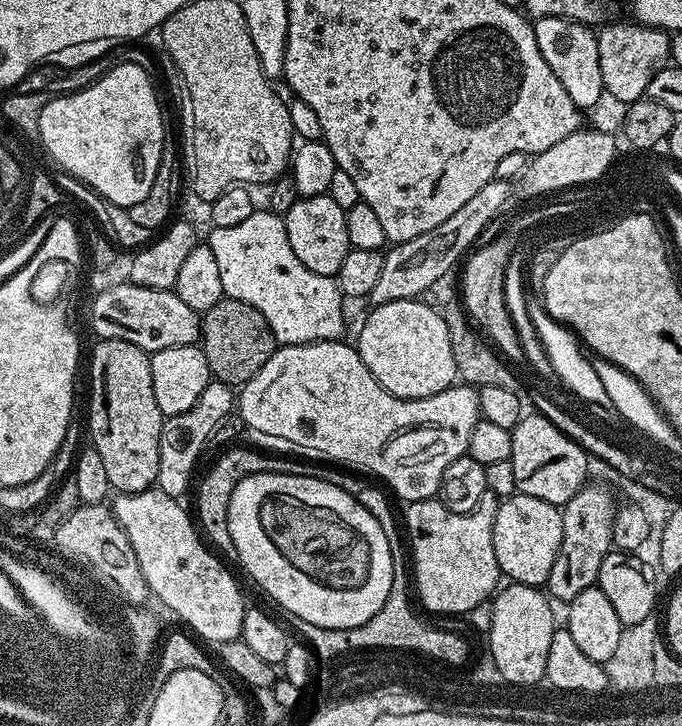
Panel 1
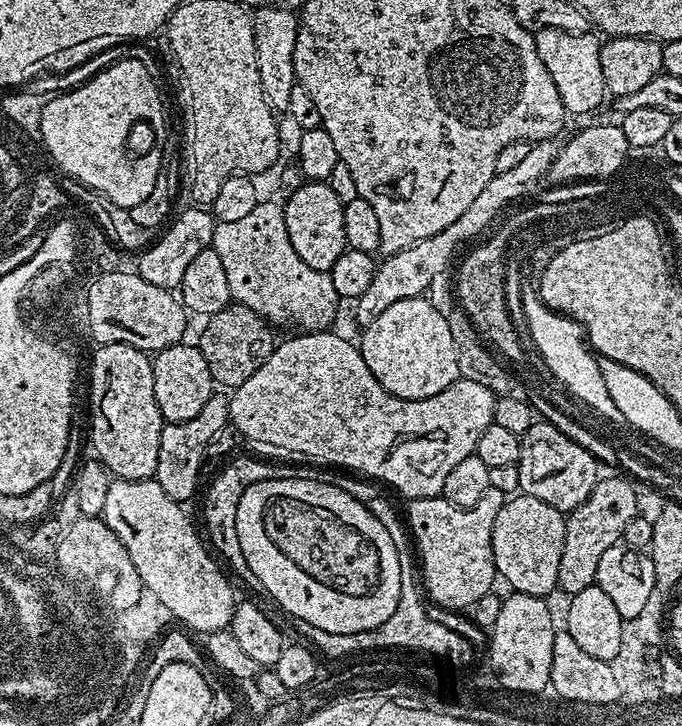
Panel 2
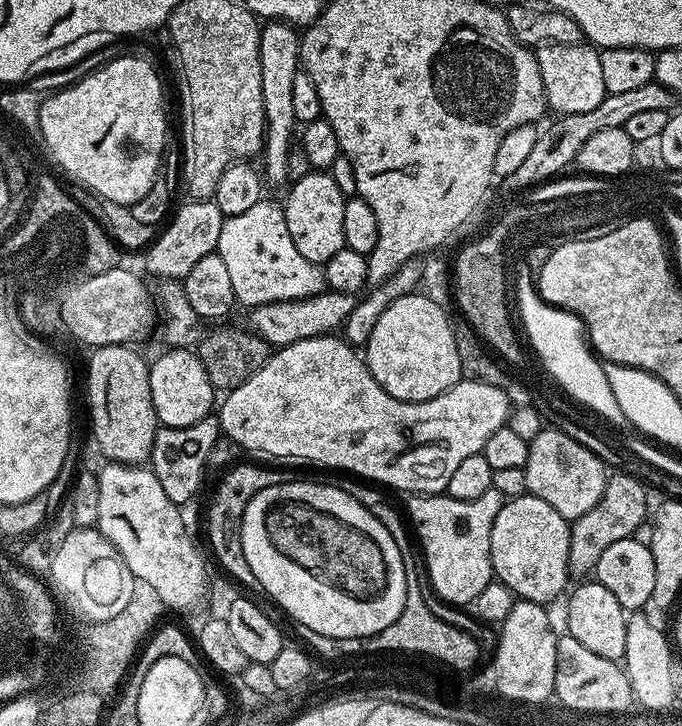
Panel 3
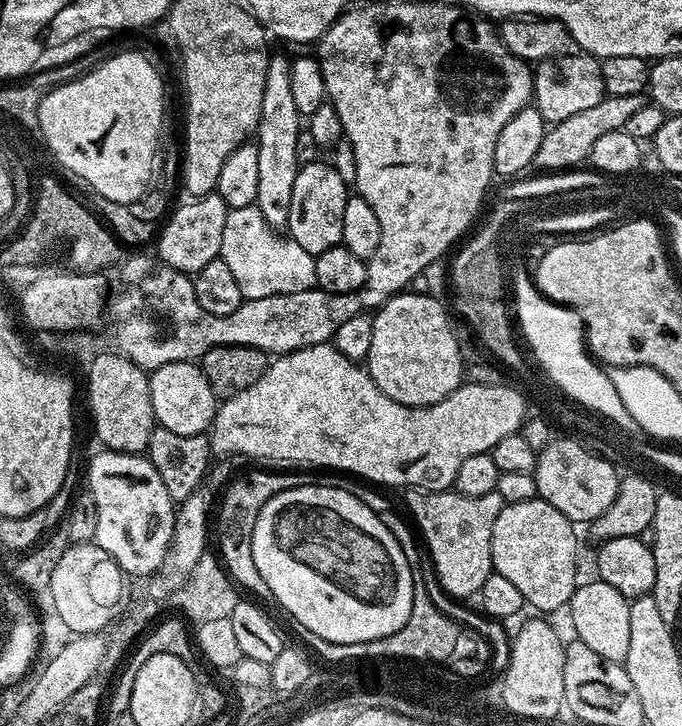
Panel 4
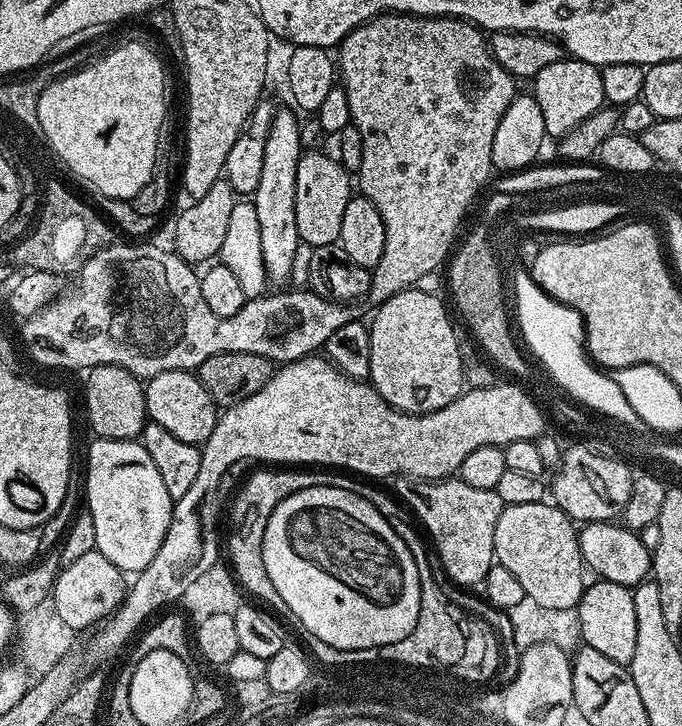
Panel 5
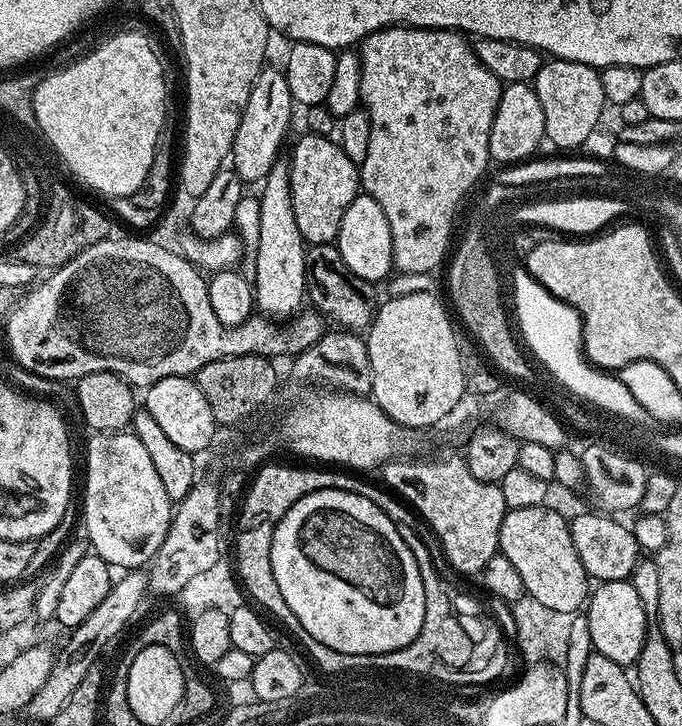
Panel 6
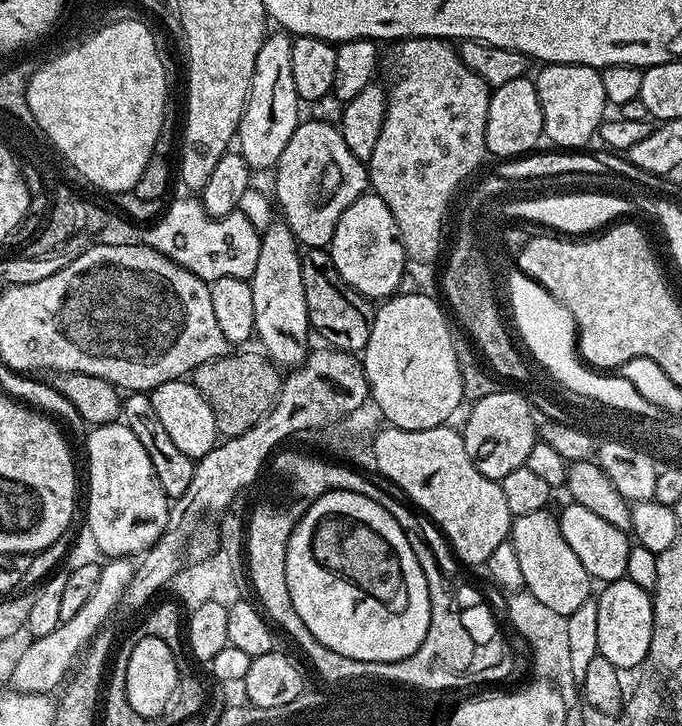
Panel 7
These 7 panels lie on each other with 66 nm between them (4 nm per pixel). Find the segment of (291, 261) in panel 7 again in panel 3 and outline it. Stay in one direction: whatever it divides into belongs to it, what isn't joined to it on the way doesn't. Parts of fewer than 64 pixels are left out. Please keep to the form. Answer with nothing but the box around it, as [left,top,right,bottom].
[258,22,301,184]

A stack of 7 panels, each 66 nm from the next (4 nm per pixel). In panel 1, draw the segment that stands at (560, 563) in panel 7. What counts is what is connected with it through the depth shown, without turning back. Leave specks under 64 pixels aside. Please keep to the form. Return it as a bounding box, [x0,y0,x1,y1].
[494,494,562,588]

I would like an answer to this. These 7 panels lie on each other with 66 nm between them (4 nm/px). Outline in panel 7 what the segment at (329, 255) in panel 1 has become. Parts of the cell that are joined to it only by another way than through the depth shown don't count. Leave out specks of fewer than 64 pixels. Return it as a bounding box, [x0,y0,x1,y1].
[274,118,370,249]

